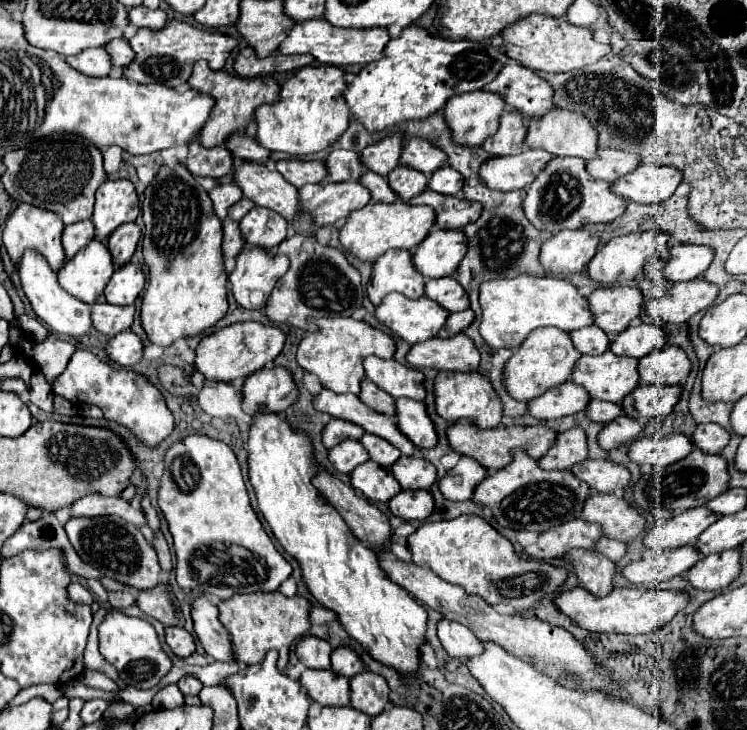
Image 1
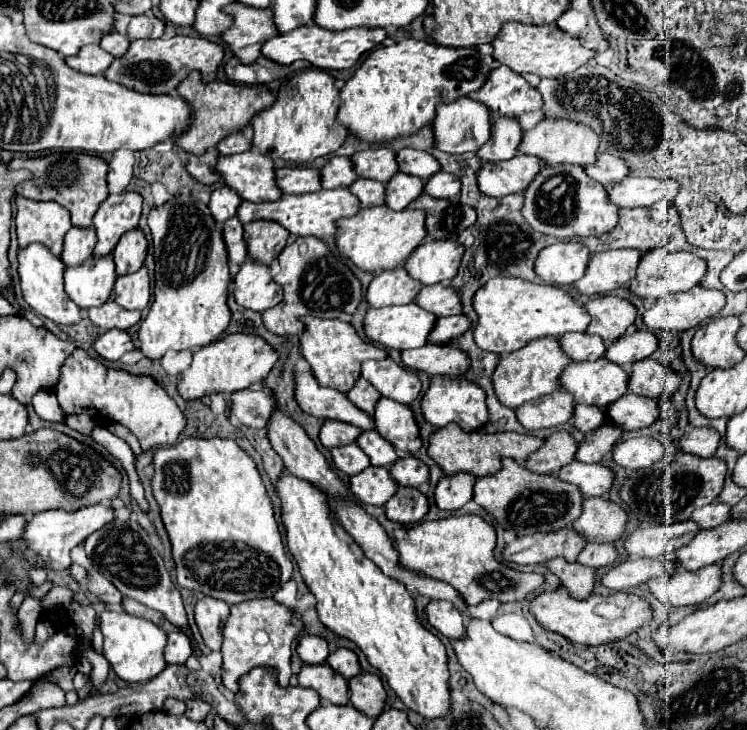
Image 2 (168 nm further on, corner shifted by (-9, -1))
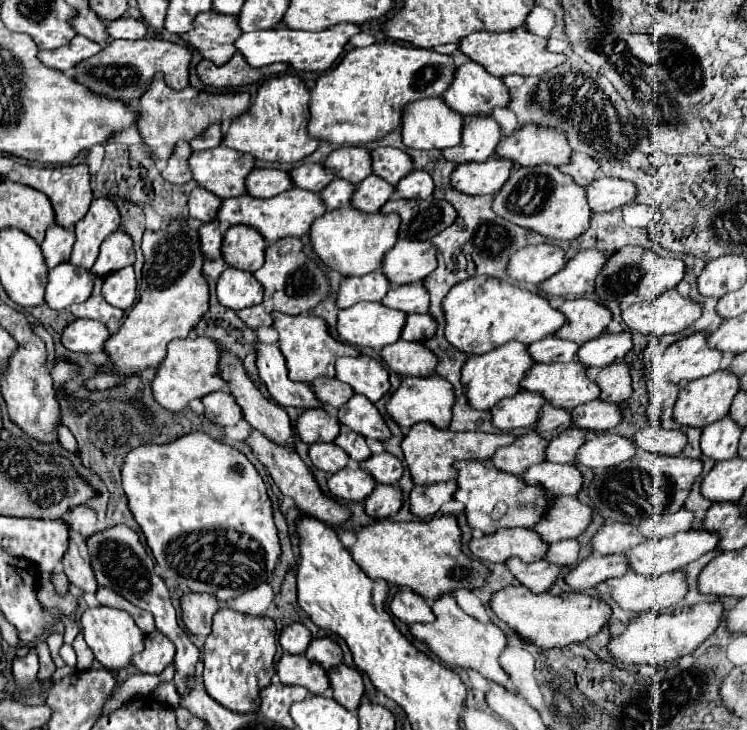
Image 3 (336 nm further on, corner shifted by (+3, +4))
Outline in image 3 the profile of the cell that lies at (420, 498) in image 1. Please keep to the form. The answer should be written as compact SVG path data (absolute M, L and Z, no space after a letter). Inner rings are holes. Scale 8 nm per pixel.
M376 485L376 489L366 499L366 513L380 521L396 515L404 505L402 489L398 485Z

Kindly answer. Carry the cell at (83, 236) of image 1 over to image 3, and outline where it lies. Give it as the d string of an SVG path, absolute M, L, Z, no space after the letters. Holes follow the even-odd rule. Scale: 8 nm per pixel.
M52 225L46 231L46 239L42 243L42 253L44 253L46 265L48 267L56 267L56 265L68 261L70 255L72 255L74 241L76 241L74 231L64 229L60 225Z

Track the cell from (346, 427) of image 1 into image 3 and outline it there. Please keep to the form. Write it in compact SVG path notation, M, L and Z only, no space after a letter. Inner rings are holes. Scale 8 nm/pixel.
M308 409L300 413L296 433L304 443L316 441L330 443L336 439L336 435L340 435L340 421L326 409Z

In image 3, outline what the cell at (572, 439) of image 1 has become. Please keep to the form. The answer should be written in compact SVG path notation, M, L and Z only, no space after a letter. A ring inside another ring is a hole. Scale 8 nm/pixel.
M530 431L528 435L518 437L512 445L500 447L494 453L492 463L506 473L522 475L528 467L544 461L546 447L548 447L548 441L544 437L540 437L536 431Z

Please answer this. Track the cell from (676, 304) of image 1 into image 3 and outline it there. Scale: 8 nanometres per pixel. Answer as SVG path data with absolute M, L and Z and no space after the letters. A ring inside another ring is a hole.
M676 289L662 293L648 305L634 303L622 311L624 323L644 335L668 335L688 329L702 315L702 303L680 295Z

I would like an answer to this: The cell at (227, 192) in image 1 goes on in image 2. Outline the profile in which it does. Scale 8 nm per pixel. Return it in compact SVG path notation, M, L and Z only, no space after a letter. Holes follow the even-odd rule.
M222 186L222 188L216 188L212 194L210 194L210 200L208 200L208 208L212 212L212 218L216 220L216 224L224 224L228 218L236 216L236 210L240 206L240 196L228 188L228 186Z

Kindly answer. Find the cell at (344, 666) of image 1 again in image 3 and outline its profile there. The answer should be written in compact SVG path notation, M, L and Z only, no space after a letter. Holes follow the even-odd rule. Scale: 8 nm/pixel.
M324 637L324 639L314 639L306 651L306 657L314 663L318 663L322 669L332 669L334 665L342 663L342 649L336 641Z

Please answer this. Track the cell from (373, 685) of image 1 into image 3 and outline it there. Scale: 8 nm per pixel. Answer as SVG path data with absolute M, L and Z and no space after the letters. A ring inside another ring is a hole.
M340 663L328 671L328 677L330 677L330 687L334 691L334 699L348 711L356 713L360 707L360 699L364 695L362 673L358 669Z

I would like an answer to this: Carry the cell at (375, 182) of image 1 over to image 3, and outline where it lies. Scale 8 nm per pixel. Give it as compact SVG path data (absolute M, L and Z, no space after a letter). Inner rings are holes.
M336 177L320 195L326 203L326 209L340 209L340 207L350 205L350 199L352 199L354 191L356 191L354 183Z

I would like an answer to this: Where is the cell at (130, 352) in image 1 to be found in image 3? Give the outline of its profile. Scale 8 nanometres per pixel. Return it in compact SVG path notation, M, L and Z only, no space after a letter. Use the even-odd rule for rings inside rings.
M76 319L62 333L62 345L78 353L100 353L104 351L104 341L108 341L110 331L100 321Z

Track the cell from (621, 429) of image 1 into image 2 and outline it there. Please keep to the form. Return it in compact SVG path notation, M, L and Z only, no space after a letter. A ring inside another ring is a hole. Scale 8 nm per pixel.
M608 422L602 424L600 428L588 432L586 438L578 444L576 460L586 462L586 464L600 462L606 454L610 454L612 446L616 444L616 440L620 440L620 436L622 436L622 430L616 430Z

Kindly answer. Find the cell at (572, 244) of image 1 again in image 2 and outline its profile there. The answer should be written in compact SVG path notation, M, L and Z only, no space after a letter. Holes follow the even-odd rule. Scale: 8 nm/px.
M556 242L544 248L534 264L536 274L550 286L568 286L584 276L590 250L580 242Z

